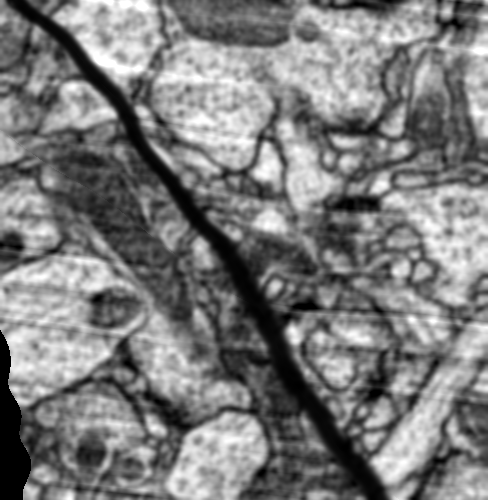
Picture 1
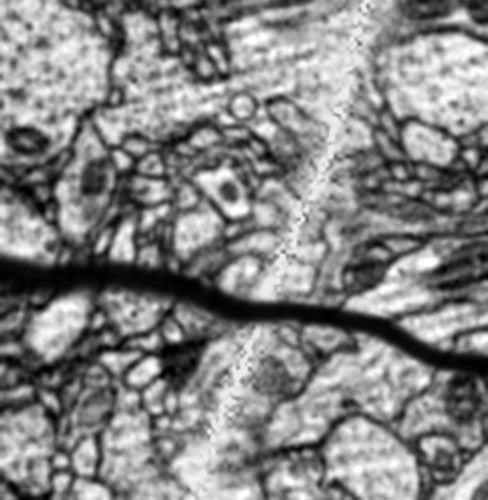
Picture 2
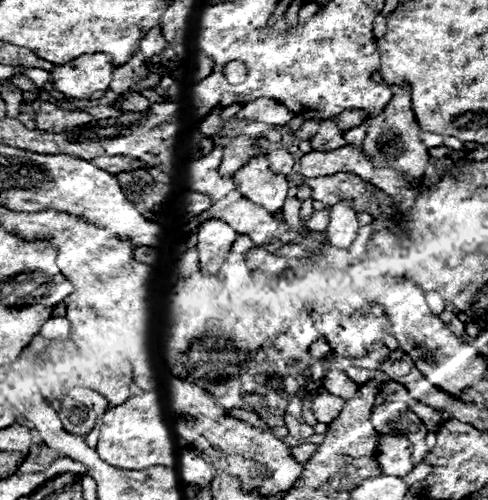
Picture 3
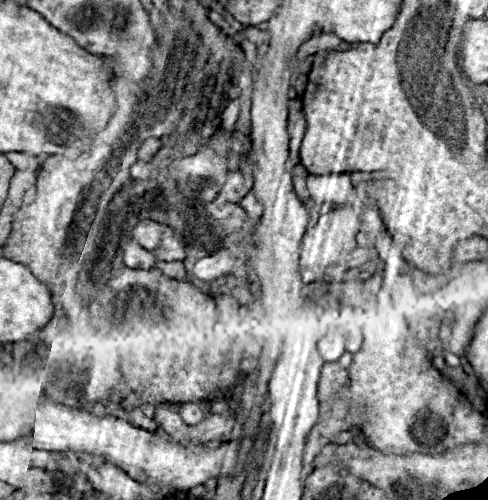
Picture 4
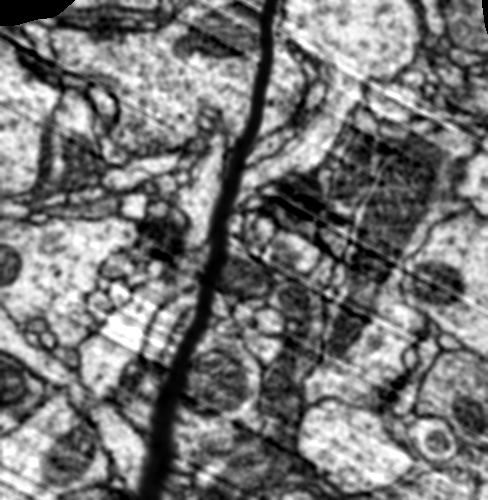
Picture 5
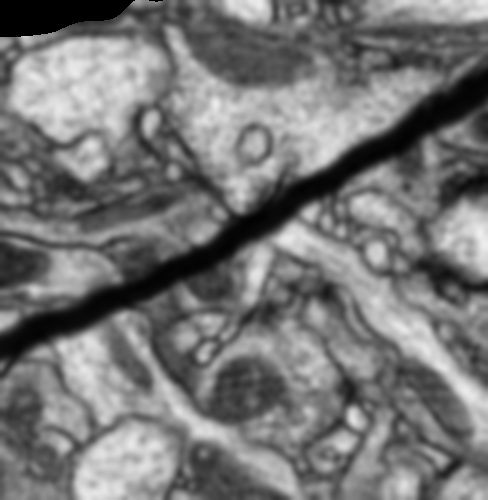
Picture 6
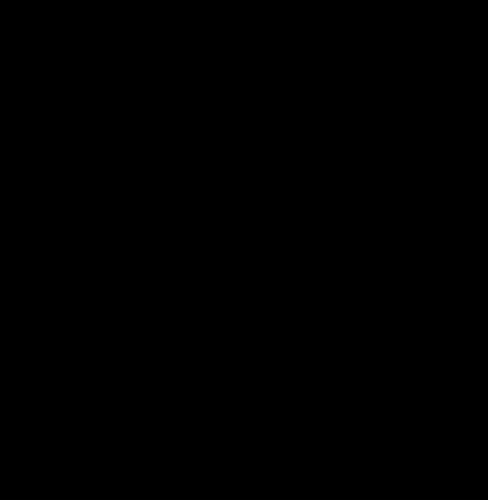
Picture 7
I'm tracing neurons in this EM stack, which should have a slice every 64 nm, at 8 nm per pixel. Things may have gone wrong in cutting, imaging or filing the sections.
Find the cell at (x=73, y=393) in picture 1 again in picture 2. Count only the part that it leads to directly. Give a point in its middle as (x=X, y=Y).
(x=457, y=399)

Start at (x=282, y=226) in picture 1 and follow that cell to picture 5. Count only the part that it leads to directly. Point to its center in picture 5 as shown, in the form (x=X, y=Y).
(x=356, y=27)

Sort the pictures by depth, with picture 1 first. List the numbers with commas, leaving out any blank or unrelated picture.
1, 5, 4, 6, 3, 2

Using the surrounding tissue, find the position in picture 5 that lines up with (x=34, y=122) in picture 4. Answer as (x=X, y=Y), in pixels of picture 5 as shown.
(x=466, y=305)

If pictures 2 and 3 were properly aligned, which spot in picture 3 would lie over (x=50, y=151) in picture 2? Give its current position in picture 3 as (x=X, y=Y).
(x=435, y=129)

